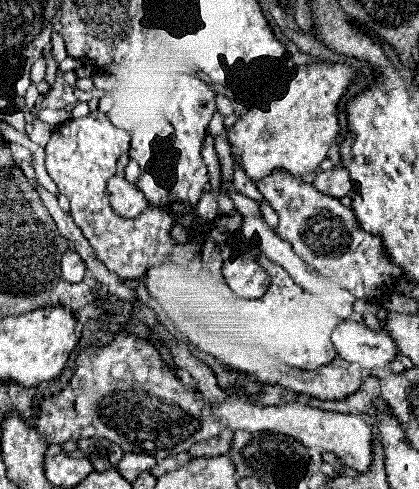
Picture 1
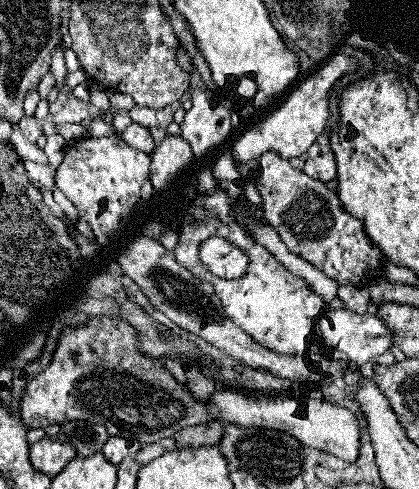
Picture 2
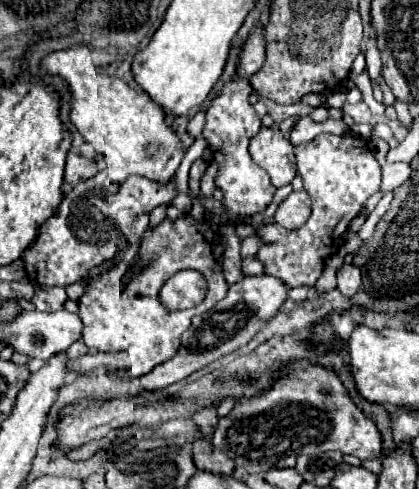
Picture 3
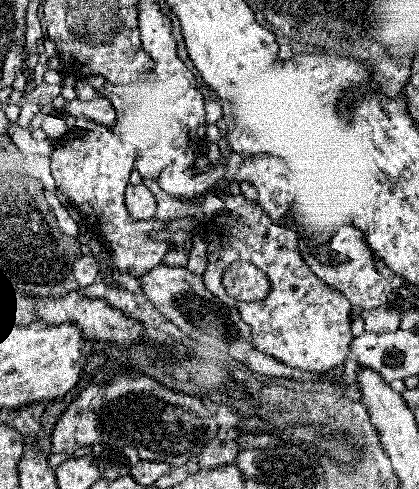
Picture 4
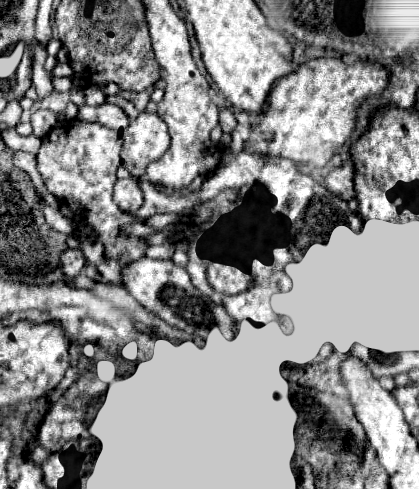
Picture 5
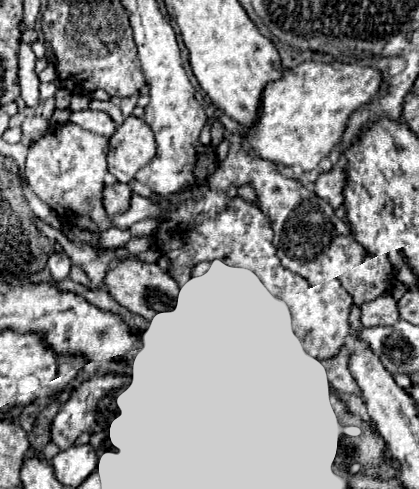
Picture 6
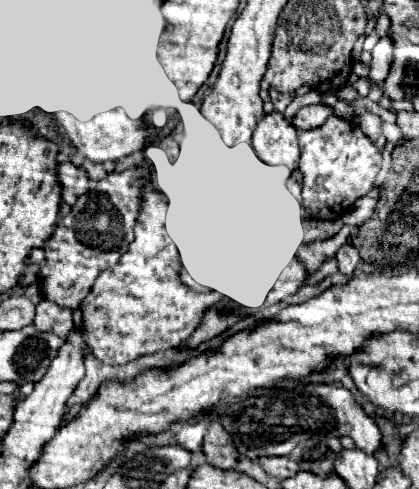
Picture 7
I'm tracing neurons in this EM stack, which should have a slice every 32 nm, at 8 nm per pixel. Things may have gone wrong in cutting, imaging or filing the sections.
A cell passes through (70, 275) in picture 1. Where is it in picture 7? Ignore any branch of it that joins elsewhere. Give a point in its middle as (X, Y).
(347, 257)

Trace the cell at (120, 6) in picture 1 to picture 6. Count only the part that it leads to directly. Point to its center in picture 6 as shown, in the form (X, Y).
(95, 46)

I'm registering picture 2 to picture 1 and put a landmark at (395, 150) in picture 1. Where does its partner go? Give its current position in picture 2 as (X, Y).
(380, 134)

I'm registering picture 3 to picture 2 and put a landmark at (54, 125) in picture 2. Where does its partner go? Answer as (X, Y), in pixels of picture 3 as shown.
(379, 125)

